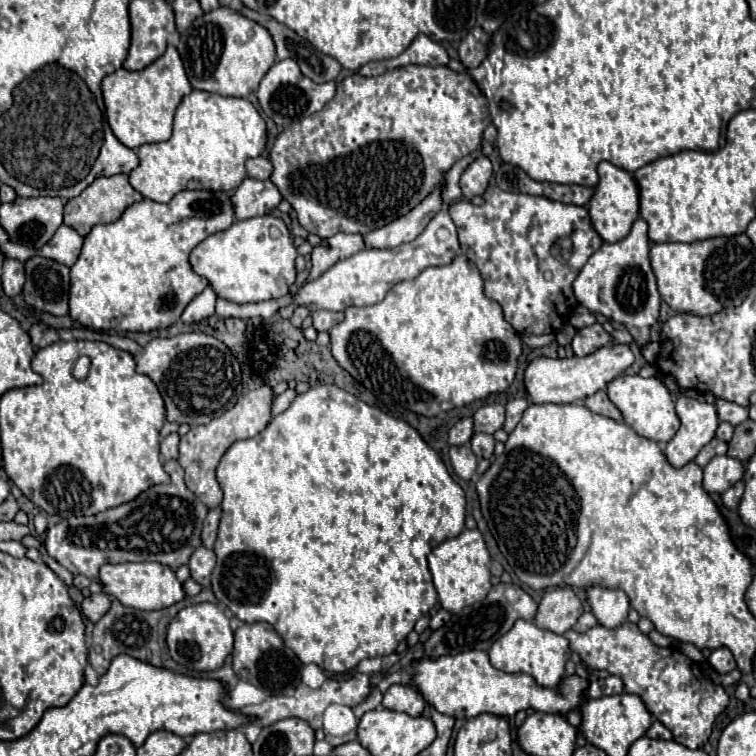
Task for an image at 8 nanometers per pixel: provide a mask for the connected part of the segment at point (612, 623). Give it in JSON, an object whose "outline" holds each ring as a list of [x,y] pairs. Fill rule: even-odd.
{"outline":[[[588,587],[588,603],[592,607],[592,613],[596,615],[598,623],[602,627],[618,627],[628,617],[628,597],[620,589],[604,589],[604,587]]]}

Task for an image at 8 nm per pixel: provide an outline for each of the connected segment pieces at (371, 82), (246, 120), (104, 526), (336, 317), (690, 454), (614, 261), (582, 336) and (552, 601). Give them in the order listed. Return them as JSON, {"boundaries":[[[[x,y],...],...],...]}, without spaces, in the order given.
{"boundaries":[[[[406,65],[378,77],[354,73],[338,83],[334,99],[316,115],[304,117],[276,137],[270,149],[270,181],[298,213],[298,223],[308,233],[318,233],[320,239],[336,233],[366,235],[422,203],[456,161],[478,149],[488,123],[488,101],[476,81],[448,67]]],[[[192,91],[182,99],[174,117],[174,133],[164,143],[150,143],[138,149],[140,165],[130,173],[130,185],[144,197],[168,203],[176,193],[184,189],[208,189],[208,191],[234,191],[246,177],[246,159],[258,157],[266,147],[266,123],[248,99],[224,97],[208,91]]],[[[176,459],[164,461],[164,469],[170,475],[170,483],[154,485],[134,501],[92,517],[72,517],[48,527],[44,539],[48,555],[72,575],[80,573],[92,581],[98,581],[98,569],[104,563],[156,561],[172,567],[172,571],[186,565],[192,551],[202,545],[200,531],[208,509],[184,485],[184,469]]],[[[324,309],[312,313],[312,325],[316,331],[330,331],[342,319],[344,319],[344,313],[334,313],[334,311],[324,311]]],[[[672,375],[664,376],[664,384],[670,390],[670,392],[676,397],[676,415],[680,419],[680,429],[676,431],[676,435],[668,441],[666,449],[664,449],[664,455],[668,459],[668,463],[672,467],[684,467],[686,463],[690,463],[698,451],[708,445],[712,439],[714,439],[714,431],[718,427],[718,413],[716,413],[716,407],[712,403],[706,403],[706,401],[700,401],[696,397],[682,397],[682,394],[678,392],[679,386],[676,383]]],[[[636,219],[630,233],[618,243],[602,243],[602,247],[586,261],[578,277],[572,283],[574,297],[592,313],[600,313],[606,319],[626,325],[638,347],[650,341],[650,325],[656,323],[660,311],[660,293],[650,269],[650,241],[648,223]]],[[[594,323],[594,325],[584,327],[576,333],[576,337],[572,341],[572,349],[574,349],[574,355],[584,357],[608,343],[612,343],[612,335],[606,333],[600,323]]],[[[570,587],[548,589],[538,605],[534,623],[554,633],[566,633],[574,627],[578,617],[584,613],[580,599]]]]}

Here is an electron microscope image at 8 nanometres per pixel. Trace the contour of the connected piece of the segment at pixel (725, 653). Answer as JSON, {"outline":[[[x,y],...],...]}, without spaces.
{"outline":[[[720,647],[720,649],[714,649],[708,657],[708,663],[720,673],[730,673],[732,669],[736,669],[736,661],[734,661],[734,655],[728,647]]]}

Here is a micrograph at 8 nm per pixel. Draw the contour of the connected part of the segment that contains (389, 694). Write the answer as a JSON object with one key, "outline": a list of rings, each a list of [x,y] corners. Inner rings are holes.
{"outline":[[[392,685],[384,693],[382,705],[390,711],[402,711],[402,713],[408,713],[410,717],[420,717],[426,707],[426,701],[410,685]]]}

